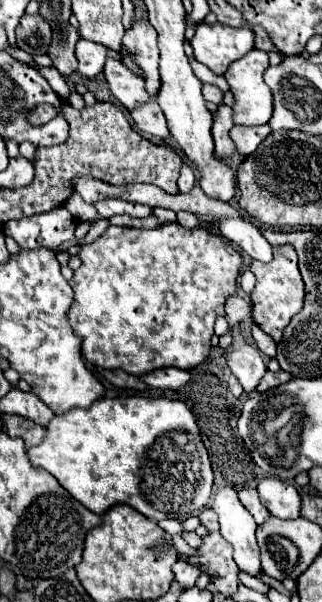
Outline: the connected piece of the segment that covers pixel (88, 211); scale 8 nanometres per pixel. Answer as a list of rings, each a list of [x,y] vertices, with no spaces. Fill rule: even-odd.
[[[77,191],[67,199],[65,207],[67,207],[69,213],[71,213],[75,219],[79,219],[79,221],[89,221],[89,223],[93,223],[93,221],[99,217],[97,209],[95,209],[93,205],[89,205],[89,203],[83,203],[83,201],[79,199],[79,193],[77,193]]]

